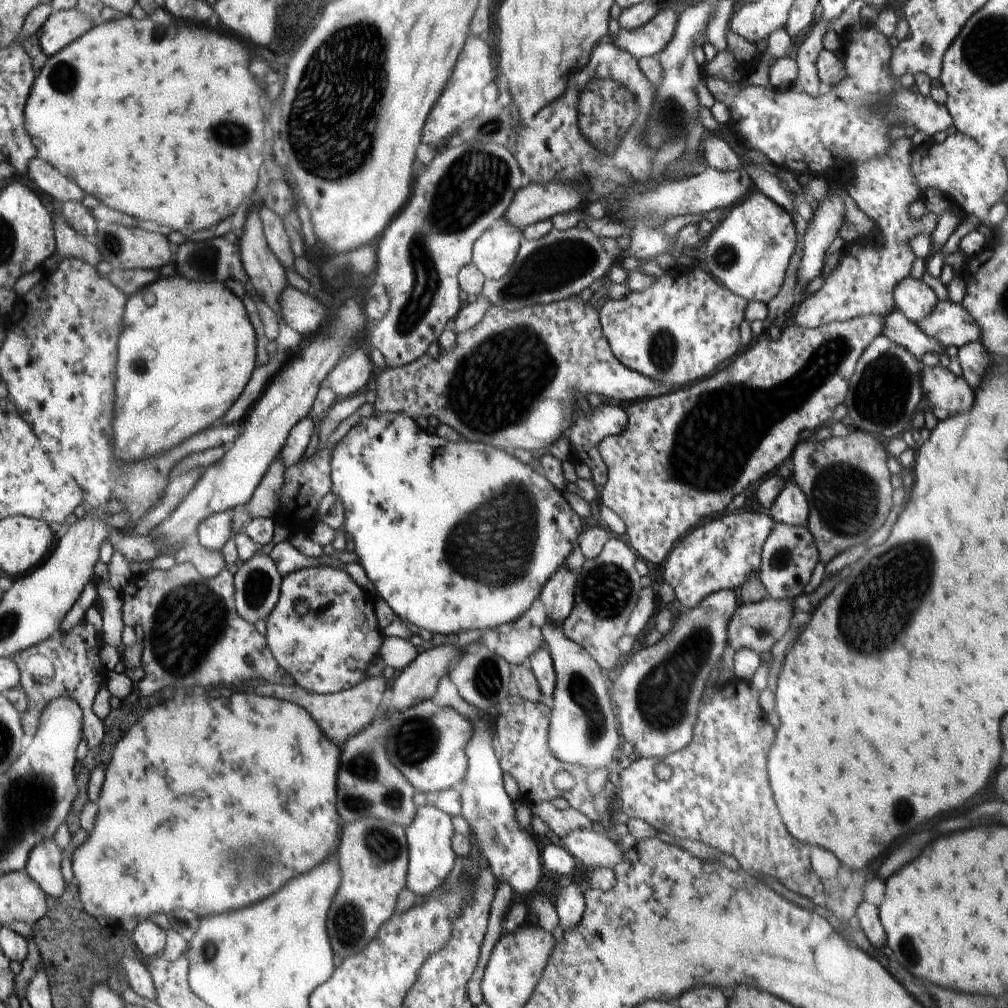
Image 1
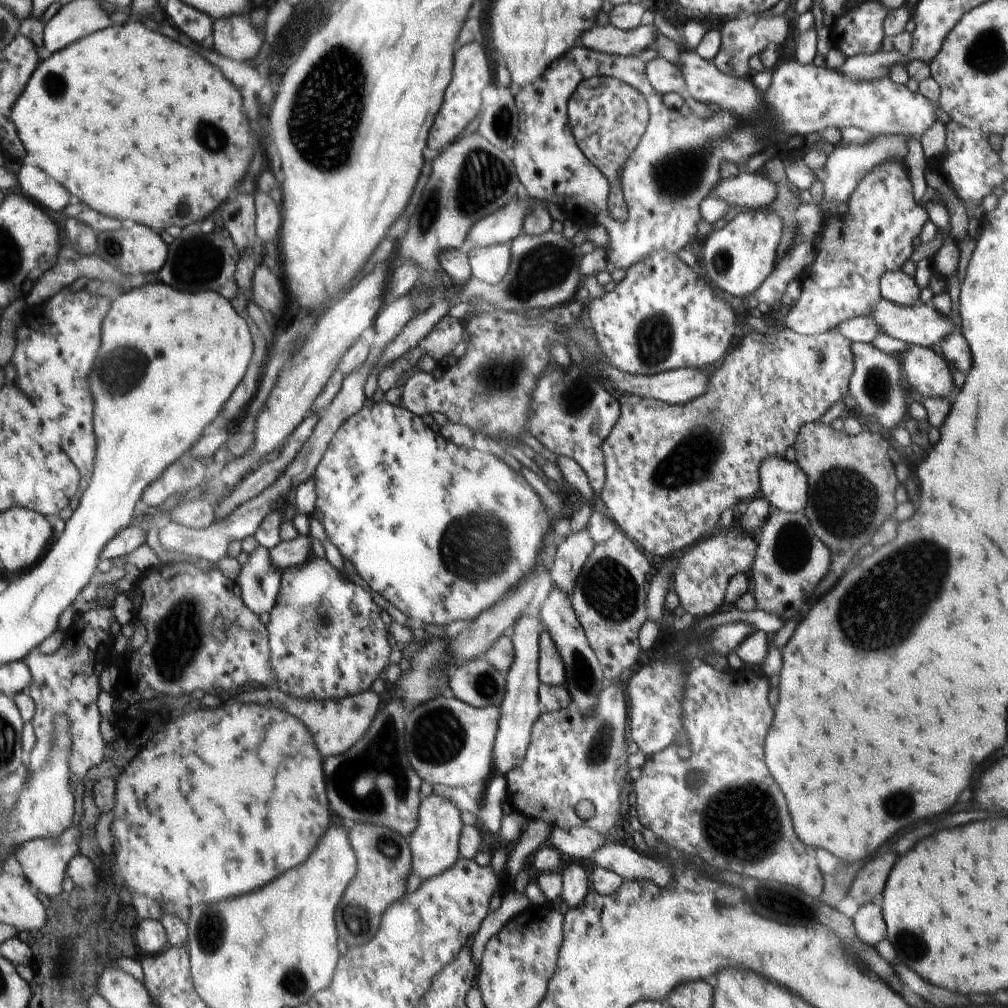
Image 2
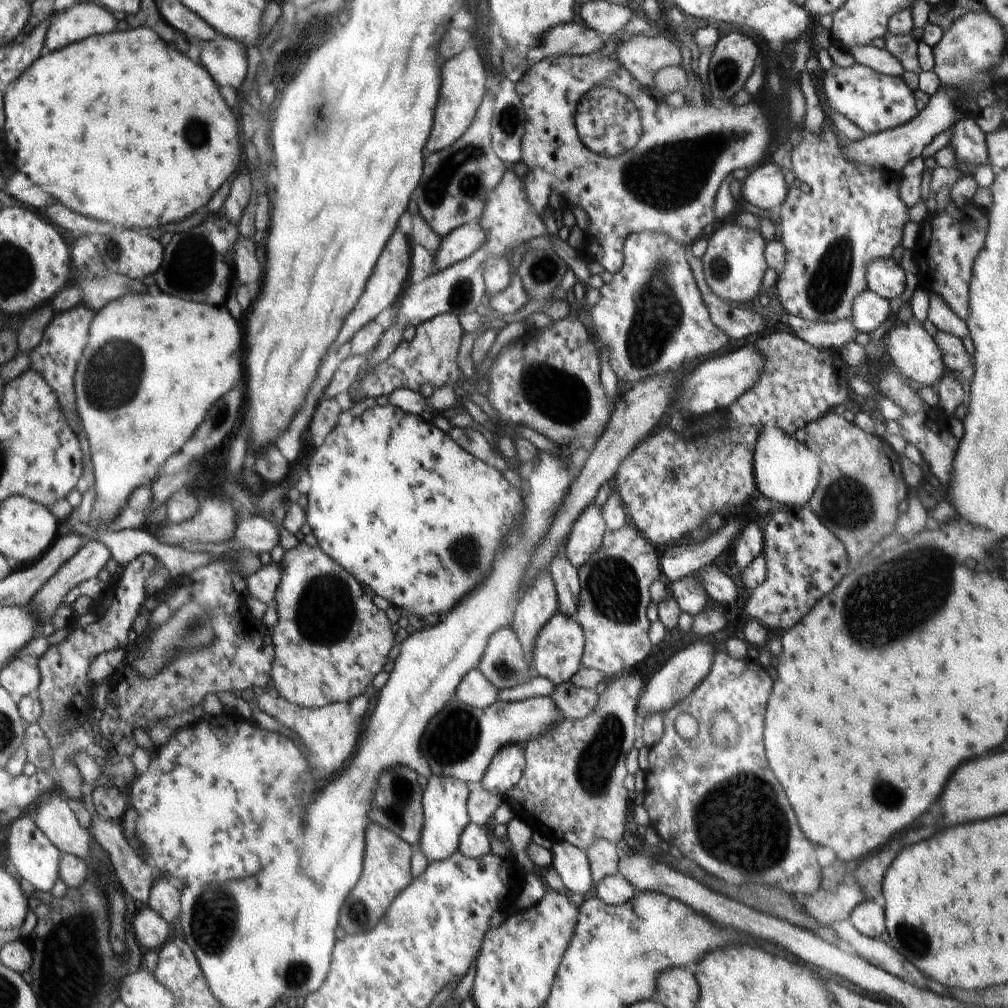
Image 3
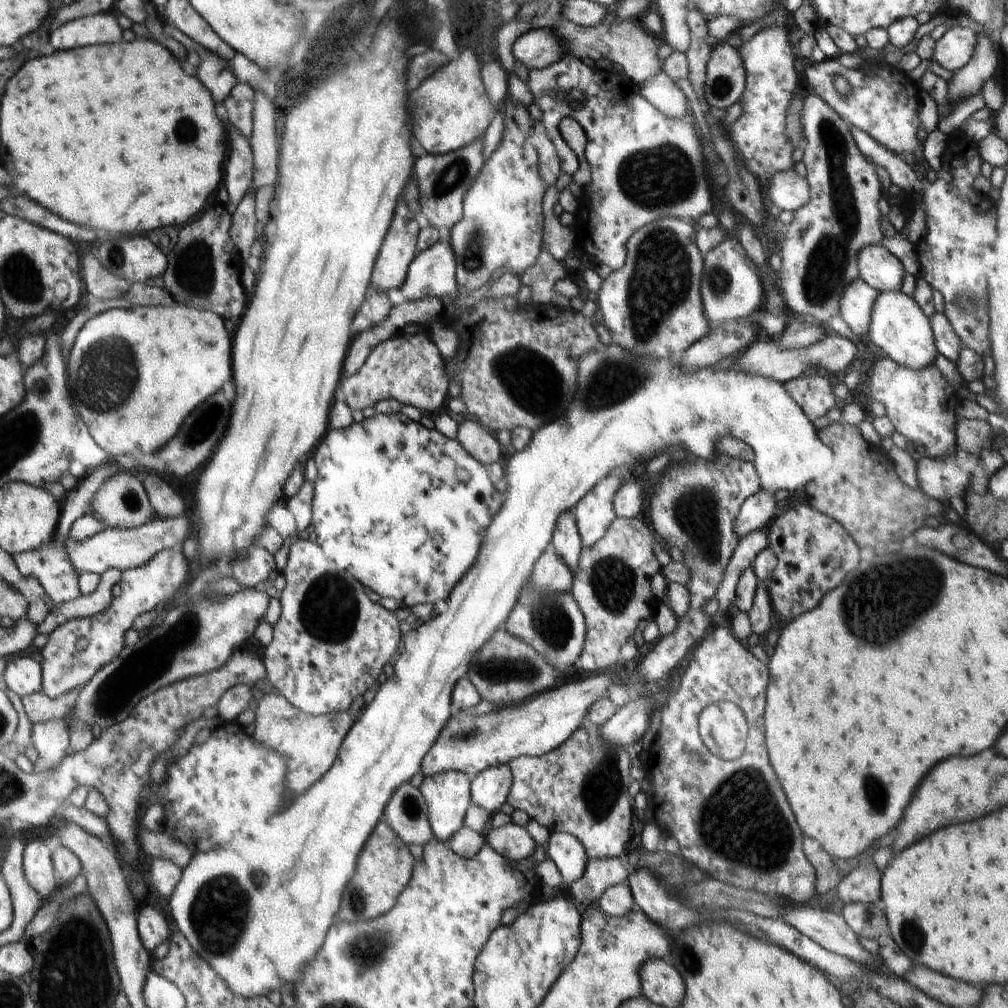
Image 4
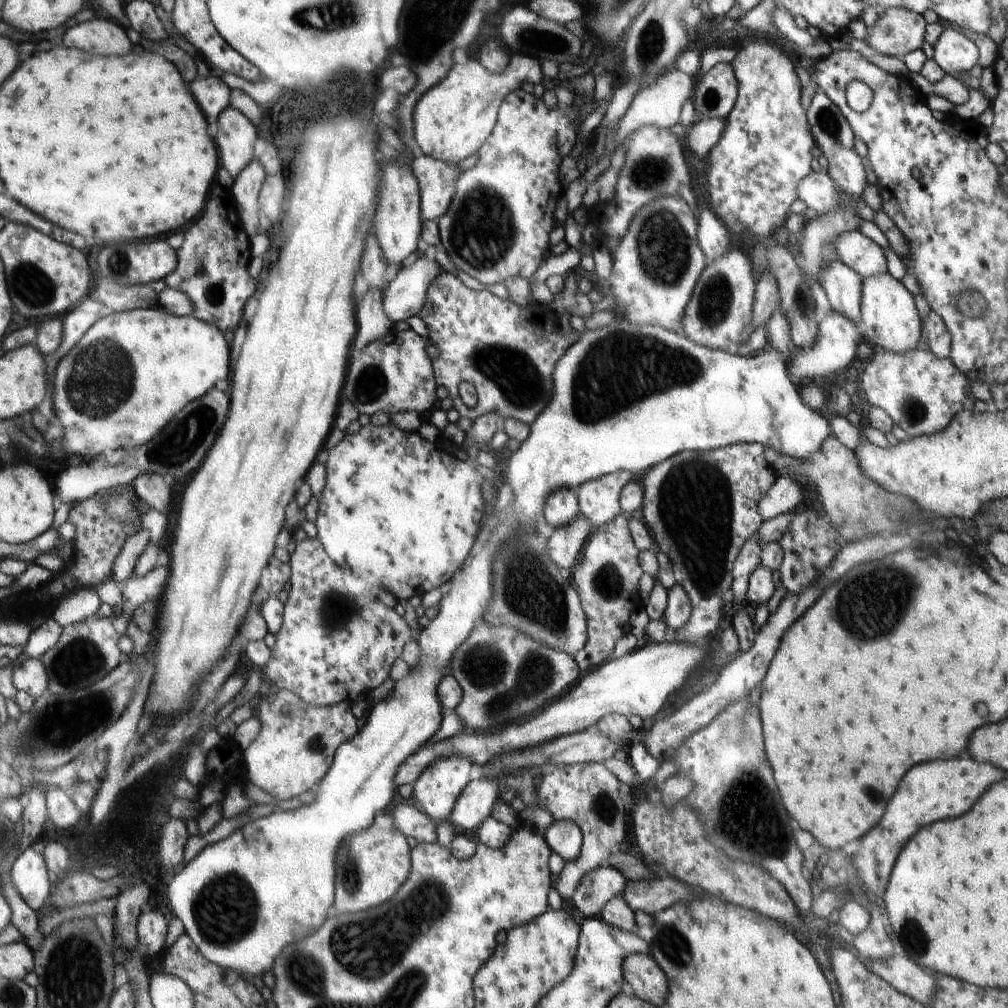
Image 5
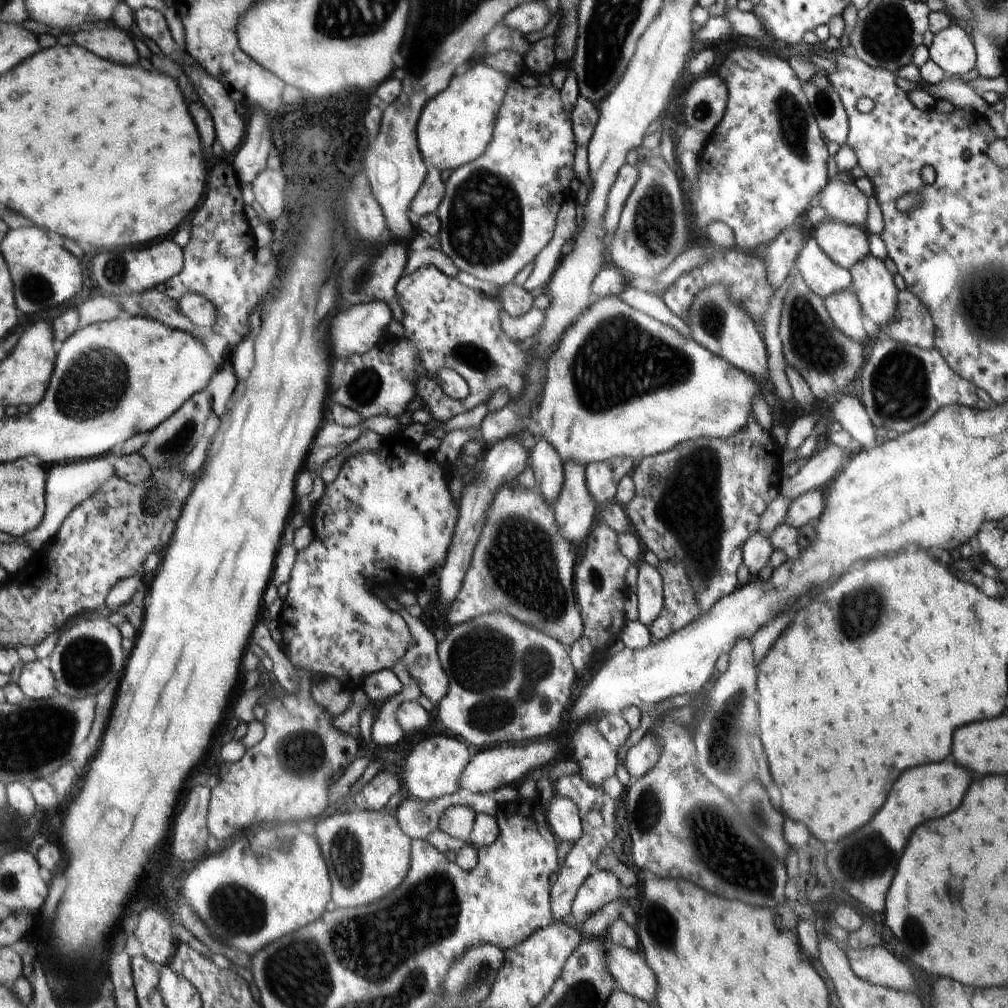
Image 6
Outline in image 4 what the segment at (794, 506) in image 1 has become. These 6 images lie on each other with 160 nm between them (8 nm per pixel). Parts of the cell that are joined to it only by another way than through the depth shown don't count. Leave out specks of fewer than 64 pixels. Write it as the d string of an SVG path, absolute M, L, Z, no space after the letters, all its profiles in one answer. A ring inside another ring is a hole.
M616 341L609 344L601 344L594 350L584 352L583 355L576 360L576 380L575 391L571 403L566 407L566 416L562 415L556 420L550 421L548 424L543 424L537 431L533 432L531 441L514 455L505 459L503 465L505 470L505 479L507 481L507 490L504 493L504 502L502 502L496 515L493 516L489 527L483 534L483 539L475 558L474 564L466 571L466 574L458 581L458 584L450 591L446 598L448 603L448 610L445 613L438 613L432 619L422 621L420 627L411 629L406 634L401 636L402 646L393 660L394 673L390 678L382 678L380 685L377 688L376 695L372 703L367 705L363 714L360 716L357 724L345 736L344 743L341 744L340 754L337 756L336 762L332 766L332 770L324 775L317 783L314 783L308 791L303 792L294 802L274 820L270 820L270 824L264 826L264 830L260 830L260 834L256 834L252 840L252 844L244 844L240 846L238 858L234 858L234 862L226 862L230 858L222 858L216 850L210 852L198 852L192 856L190 864L184 868L181 874L181 881L174 887L173 893L169 898L170 910L172 918L178 926L178 930L184 934L186 940L192 947L214 968L216 972L226 981L226 984L240 996L247 998L264 995L268 990L275 988L280 990L282 982L296 982L302 966L314 958L314 954L318 952L318 948L322 946L328 928L334 922L334 914L340 908L340 900L342 900L342 890L346 883L354 874L356 868L356 859L360 851L364 848L369 836L377 828L377 824L384 814L386 805L394 791L405 782L408 782L414 774L420 772L420 765L422 757L434 746L440 731L446 726L447 721L451 717L452 708L452 689L454 685L464 675L467 674L470 661L478 652L478 649L494 634L497 628L504 626L509 617L510 611L514 608L518 597L520 596L524 583L529 580L534 563L540 555L550 546L553 537L554 525L556 519L565 510L574 509L578 501L593 487L598 481L606 478L615 471L624 470L625 467L630 467L636 462L636 458L642 458L643 461L649 462L660 452L664 452L670 446L682 444L685 450L690 450L692 454L698 459L708 460L712 453L712 436L721 437L726 432L734 438L744 440L756 455L752 464L755 466L763 489L772 491L773 493L779 490L788 490L789 494L798 492L799 488L805 488L811 480L816 480L818 476L824 474L826 468L832 464L832 450L828 446L824 446L819 439L818 430L814 427L814 421L806 416L806 413L800 408L800 405L790 396L790 393L785 387L785 383L778 382L770 377L754 374L748 371L737 371L732 367L726 366L724 370L718 370L717 363L708 365L699 369L682 369L683 366L679 363L680 354L668 353L661 357L660 355L636 355L630 349L624 348Z

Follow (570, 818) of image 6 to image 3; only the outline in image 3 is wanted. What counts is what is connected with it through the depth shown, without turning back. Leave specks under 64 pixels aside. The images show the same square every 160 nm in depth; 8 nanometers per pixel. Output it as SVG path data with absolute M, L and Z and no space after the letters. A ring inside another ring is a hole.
M554 841L551 852L551 865L560 875L567 892L585 895L593 883L585 850L566 841Z

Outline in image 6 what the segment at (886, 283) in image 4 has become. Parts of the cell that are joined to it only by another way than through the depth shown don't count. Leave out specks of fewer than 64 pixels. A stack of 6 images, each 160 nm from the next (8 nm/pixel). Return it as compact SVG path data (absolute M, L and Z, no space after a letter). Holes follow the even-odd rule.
M826 219L814 232L820 248L843 269L848 269L862 257L870 255L867 228Z

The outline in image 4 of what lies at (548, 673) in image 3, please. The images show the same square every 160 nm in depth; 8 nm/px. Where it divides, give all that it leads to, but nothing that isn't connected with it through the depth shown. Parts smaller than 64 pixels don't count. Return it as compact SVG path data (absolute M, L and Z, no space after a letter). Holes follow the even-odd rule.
M529 580L524 583L520 596L510 611L505 628L514 636L522 639L526 644L539 652L555 669L558 666L578 663L583 651L587 624L578 604L571 595L571 591L543 593L535 589Z

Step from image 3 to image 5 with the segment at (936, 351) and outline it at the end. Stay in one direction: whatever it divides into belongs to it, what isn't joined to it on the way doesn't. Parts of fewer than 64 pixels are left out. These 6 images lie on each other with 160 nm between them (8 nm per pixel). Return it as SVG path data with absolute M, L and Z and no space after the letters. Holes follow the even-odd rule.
M890 273L872 275L862 279L860 332L870 343L884 350L903 353L920 346L922 320L918 315L912 294L901 281Z

